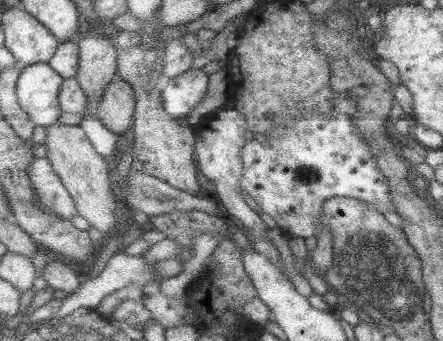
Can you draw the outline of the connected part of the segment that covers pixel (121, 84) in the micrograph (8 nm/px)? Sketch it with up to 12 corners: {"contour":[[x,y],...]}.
{"contour":[[116,77],[97,116],[118,135],[134,127],[137,96]]}

